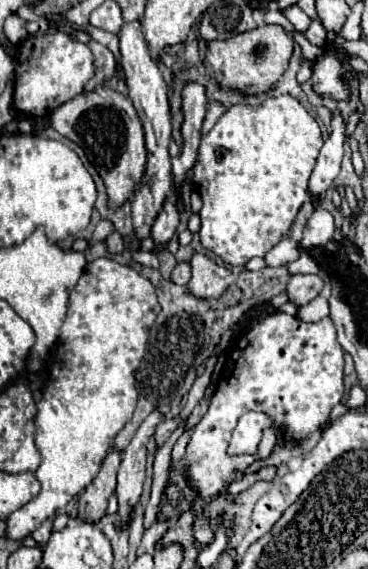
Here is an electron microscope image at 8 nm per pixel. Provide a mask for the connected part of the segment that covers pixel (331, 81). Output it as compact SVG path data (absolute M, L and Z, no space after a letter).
M333 50L331 54L315 60L315 66L313 66L313 80L315 80L313 88L315 88L315 92L331 96L335 100L343 100L349 96L349 84L343 84L339 80L339 76L343 72L343 68L341 68L343 56L345 56L345 52Z

